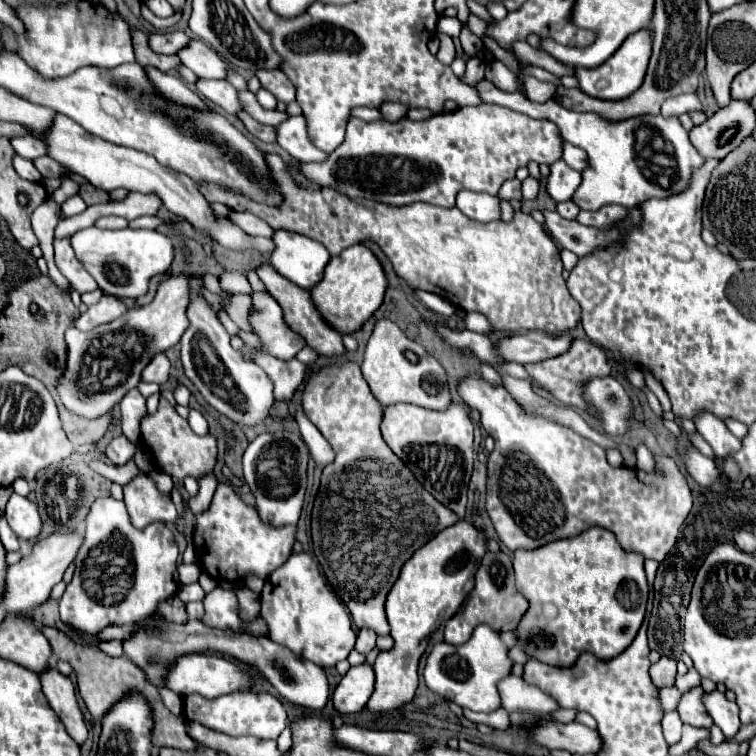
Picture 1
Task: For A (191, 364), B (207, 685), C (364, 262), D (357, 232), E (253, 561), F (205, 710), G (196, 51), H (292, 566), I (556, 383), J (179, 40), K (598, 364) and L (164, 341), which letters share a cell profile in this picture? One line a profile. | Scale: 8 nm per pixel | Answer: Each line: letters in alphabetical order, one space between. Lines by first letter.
A
B
C
D
E
F
G
H
I K
J
L

